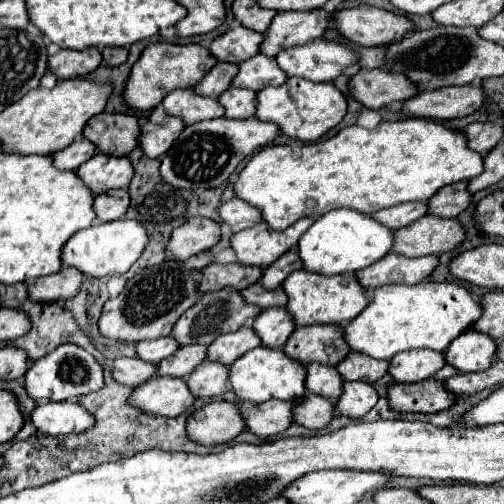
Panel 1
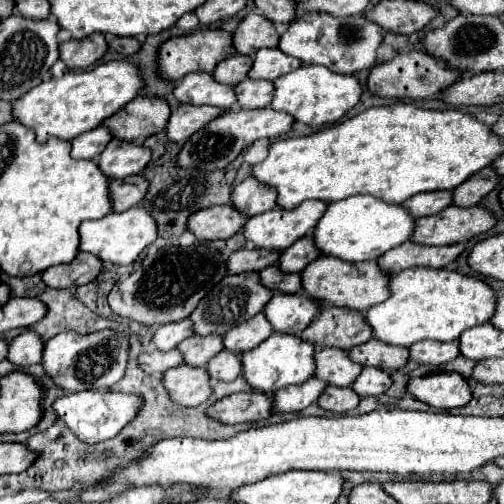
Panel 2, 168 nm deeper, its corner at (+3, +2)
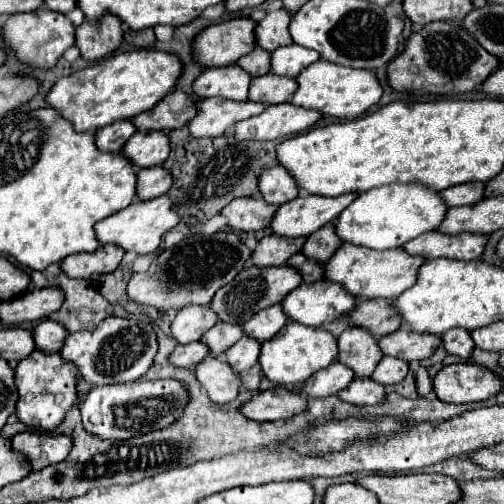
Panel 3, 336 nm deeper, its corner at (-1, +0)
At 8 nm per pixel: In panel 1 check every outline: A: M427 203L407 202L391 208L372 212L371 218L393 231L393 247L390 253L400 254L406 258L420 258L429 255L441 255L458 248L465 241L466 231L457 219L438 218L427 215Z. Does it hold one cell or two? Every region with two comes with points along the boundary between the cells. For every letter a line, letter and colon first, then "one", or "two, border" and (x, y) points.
A: two, border (426, 215), (414, 219), (406, 226), (399, 227), (393, 231)

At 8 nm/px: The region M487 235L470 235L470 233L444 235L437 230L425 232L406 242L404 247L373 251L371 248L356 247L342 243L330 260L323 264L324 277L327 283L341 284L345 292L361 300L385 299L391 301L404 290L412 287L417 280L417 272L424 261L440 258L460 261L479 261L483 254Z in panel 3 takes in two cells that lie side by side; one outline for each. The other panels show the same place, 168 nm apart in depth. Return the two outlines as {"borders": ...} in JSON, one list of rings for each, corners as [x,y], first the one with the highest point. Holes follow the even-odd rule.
{"borders":[[[[431,230],[406,242],[403,250],[410,256],[418,256],[425,261],[440,258],[479,261],[485,244],[487,244],[487,235],[462,233],[450,236]]],[[[342,243],[330,260],[323,264],[323,280],[327,283],[341,284],[345,292],[358,300],[385,299],[391,301],[415,284],[417,272],[424,261],[421,257],[410,256],[403,250],[403,247],[388,249],[388,251],[373,251],[371,248]]]]}

